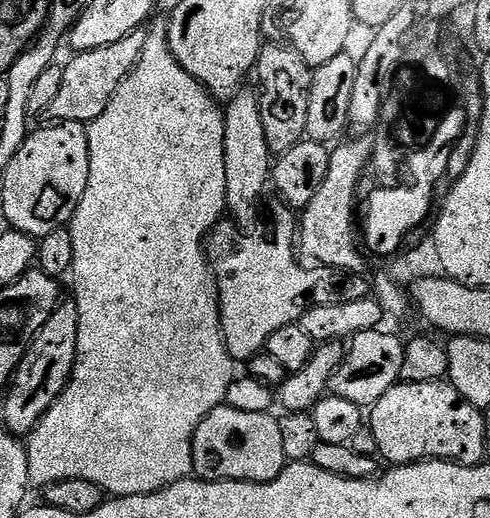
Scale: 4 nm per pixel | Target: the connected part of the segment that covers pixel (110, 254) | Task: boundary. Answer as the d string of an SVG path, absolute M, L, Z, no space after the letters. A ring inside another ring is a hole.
M152 21L147 30L147 39L145 40L145 48L139 57L139 63L133 68L133 72L129 72L129 76L125 76L125 80L117 88L117 92L113 92L113 100L109 100L109 108L105 108L105 112L101 112L101 116L97 116L97 120L93 120L87 126L87 139L89 140L89 184L85 188L85 196L81 196L81 200L75 209L75 215L71 217L69 229L73 236L73 264L71 265L71 273L69 275L70 281L75 281L75 294L73 300L77 304L77 356L73 364L73 372L69 376L69 380L65 384L65 388L59 394L59 399L54 402L49 408L49 412L45 412L45 416L37 423L35 429L30 434L26 435L25 445L27 447L27 460L29 462L29 483L32 487L42 488L60 482L61 480L89 480L93 484L97 484L102 488L104 495L114 496L116 498L128 498L129 496L141 496L142 494L152 494L166 486L172 486L174 482L180 482L182 478L190 478L193 474L193 436L197 432L197 428L201 424L201 420L205 420L205 416L209 416L209 412L213 412L218 406L224 405L227 401L227 393L229 392L229 384L232 378L236 377L237 366L231 357L231 353L227 350L227 345L223 339L223 325L219 319L219 289L215 283L215 272L212 263L209 261L209 254L203 251L203 237L210 235L215 227L219 225L221 219L224 217L227 210L227 193L225 192L225 148L223 141L225 140L225 124L223 123L224 111L221 109L220 103L211 97L211 93L203 88L196 78L189 76L189 72L185 72L185 68L181 68L181 64L177 64L177 60L173 56L173 52L169 48L169 40L167 39L167 22Z

